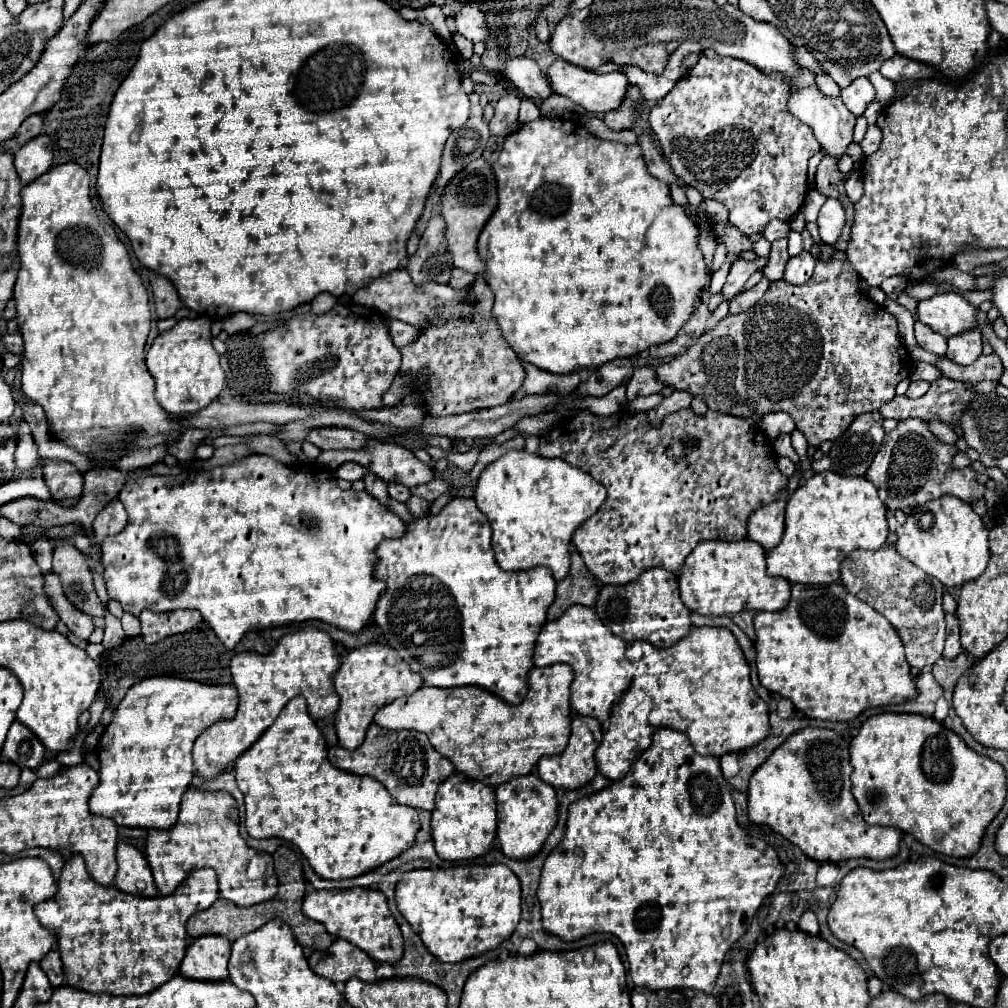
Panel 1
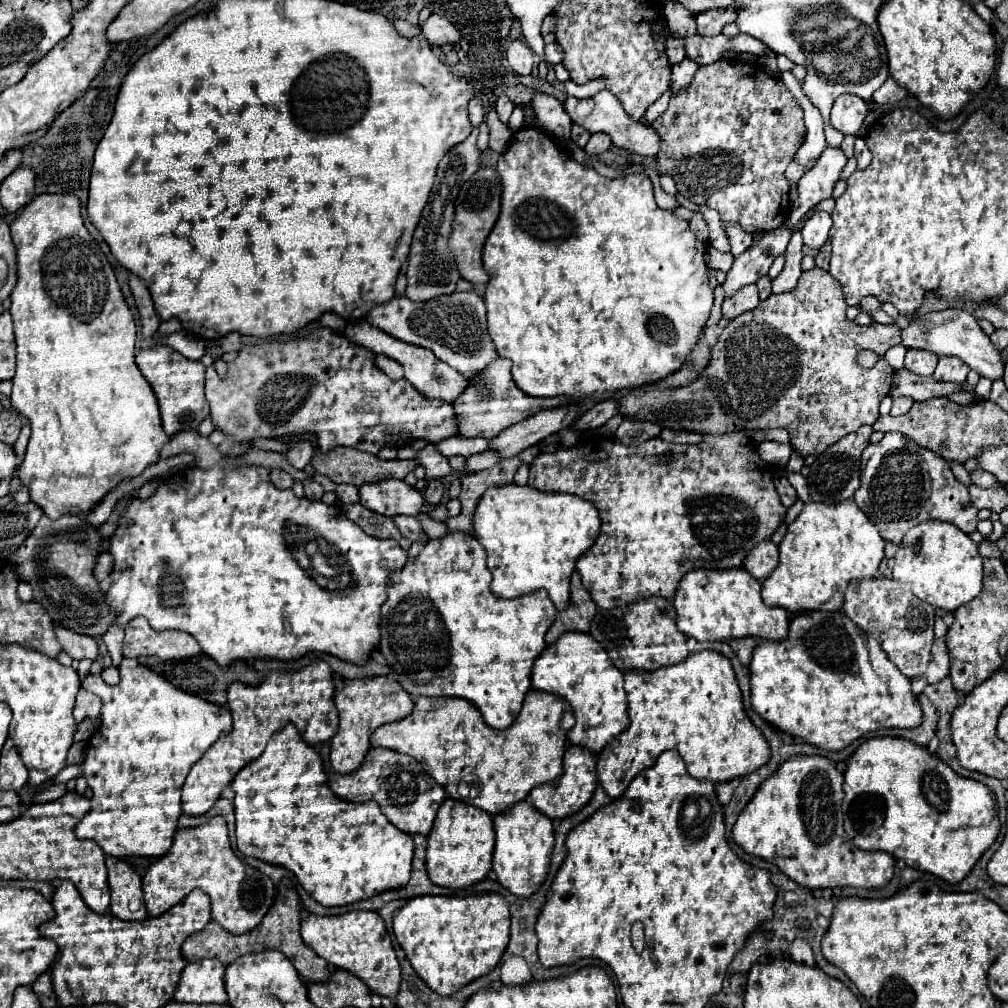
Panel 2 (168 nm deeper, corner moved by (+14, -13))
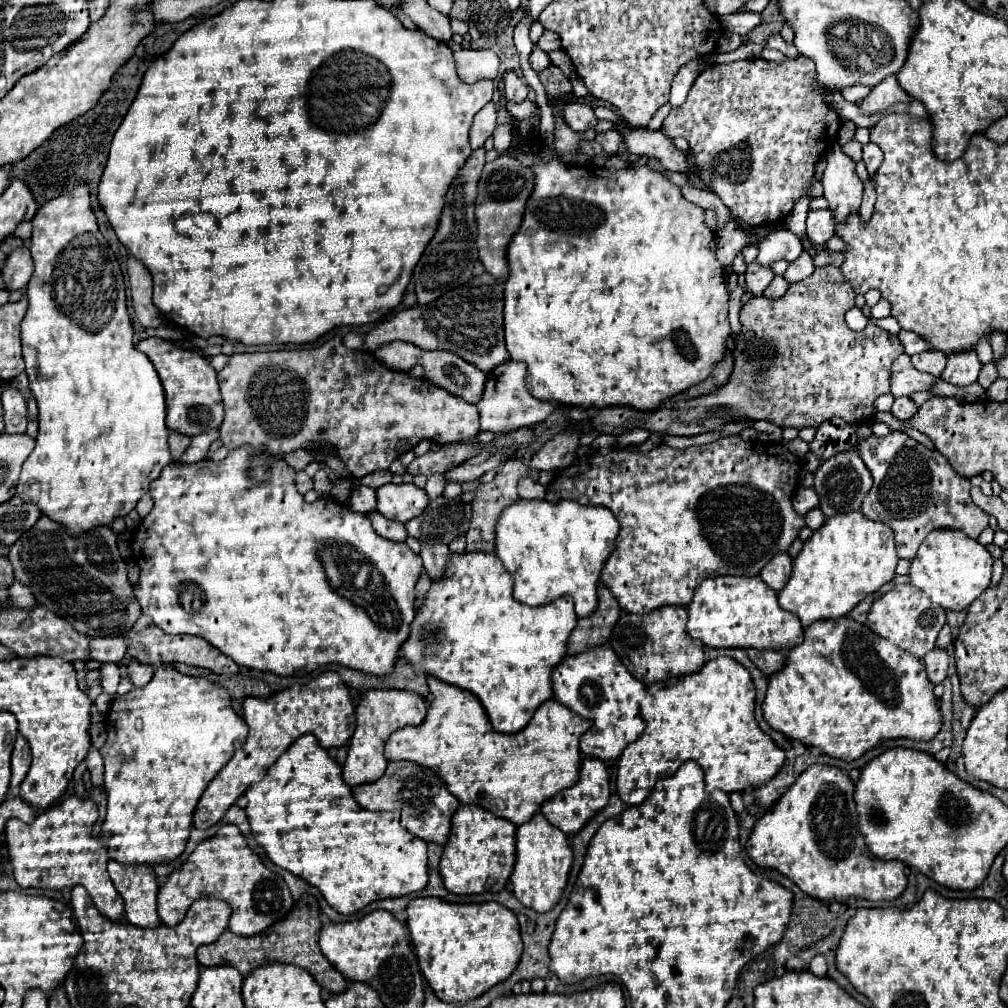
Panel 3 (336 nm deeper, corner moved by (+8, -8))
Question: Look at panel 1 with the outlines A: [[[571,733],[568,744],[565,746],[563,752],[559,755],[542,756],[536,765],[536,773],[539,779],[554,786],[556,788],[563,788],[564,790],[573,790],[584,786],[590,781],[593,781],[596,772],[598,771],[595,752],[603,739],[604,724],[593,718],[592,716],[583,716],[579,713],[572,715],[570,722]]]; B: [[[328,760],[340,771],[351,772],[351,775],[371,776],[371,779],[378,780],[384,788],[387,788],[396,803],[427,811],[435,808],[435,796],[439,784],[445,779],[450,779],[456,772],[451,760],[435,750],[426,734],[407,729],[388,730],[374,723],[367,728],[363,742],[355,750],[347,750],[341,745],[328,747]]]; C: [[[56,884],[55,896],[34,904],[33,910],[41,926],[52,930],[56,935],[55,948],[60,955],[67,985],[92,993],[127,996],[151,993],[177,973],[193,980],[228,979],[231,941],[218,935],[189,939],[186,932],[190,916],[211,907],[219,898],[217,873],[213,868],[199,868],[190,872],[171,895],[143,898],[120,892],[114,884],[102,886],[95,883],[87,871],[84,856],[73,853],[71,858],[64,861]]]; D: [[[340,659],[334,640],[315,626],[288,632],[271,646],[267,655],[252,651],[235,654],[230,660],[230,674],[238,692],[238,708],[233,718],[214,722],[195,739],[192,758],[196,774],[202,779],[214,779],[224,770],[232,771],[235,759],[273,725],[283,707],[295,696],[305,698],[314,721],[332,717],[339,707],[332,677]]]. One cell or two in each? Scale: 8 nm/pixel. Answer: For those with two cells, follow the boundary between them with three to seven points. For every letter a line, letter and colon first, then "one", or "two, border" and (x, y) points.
A: one
B: one
C: two, border (189, 939), (184, 955), (178, 965), (179, 972)
D: one

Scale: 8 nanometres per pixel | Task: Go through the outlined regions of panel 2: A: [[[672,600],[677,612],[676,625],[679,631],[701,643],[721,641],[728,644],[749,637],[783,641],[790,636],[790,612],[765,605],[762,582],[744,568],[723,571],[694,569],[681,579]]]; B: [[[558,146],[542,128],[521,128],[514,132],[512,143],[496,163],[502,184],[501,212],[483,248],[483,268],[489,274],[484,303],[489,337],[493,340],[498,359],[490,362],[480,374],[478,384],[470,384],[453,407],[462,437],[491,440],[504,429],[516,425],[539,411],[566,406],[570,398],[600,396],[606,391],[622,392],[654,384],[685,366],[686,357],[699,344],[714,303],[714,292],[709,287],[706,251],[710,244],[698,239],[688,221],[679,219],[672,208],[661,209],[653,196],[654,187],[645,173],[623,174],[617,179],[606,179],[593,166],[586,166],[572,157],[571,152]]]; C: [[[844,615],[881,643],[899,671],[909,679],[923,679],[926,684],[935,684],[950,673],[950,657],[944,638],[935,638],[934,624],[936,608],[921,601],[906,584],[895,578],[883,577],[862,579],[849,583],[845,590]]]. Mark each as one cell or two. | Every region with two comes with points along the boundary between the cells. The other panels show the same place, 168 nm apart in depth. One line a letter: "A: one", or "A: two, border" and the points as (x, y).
A: one
B: two, border (499, 357), (511, 361), (511, 378), (525, 394), (544, 397), (563, 395), (569, 398)
C: two, border (936, 638), (930, 648), (930, 658), (925, 670), (914, 678)

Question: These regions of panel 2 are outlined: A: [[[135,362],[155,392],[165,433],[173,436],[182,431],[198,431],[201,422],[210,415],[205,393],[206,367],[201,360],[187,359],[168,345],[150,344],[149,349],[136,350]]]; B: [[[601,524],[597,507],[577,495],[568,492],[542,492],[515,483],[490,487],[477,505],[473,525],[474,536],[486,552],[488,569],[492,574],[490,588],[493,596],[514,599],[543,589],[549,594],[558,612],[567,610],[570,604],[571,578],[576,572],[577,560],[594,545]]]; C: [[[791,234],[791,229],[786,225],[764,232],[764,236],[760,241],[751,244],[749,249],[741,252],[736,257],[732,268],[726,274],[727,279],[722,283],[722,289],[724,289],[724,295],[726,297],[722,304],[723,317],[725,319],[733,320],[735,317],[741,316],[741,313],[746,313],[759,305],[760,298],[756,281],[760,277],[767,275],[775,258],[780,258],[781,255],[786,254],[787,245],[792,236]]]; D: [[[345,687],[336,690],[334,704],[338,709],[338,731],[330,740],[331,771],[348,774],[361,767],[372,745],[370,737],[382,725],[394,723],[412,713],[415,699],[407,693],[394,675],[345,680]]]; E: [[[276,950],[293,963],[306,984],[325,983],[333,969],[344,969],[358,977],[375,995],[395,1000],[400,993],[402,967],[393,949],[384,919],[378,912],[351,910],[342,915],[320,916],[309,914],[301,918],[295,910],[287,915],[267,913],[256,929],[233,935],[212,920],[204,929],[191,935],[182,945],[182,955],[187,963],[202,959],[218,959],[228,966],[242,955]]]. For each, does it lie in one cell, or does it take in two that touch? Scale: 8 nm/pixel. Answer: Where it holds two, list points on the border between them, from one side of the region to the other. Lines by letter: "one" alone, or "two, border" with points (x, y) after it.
A: one
B: one
C: two, border (755, 284), (745, 284), (726, 298)
D: one
E: two, border (302, 919), (299, 928), (300, 937), (332, 969)

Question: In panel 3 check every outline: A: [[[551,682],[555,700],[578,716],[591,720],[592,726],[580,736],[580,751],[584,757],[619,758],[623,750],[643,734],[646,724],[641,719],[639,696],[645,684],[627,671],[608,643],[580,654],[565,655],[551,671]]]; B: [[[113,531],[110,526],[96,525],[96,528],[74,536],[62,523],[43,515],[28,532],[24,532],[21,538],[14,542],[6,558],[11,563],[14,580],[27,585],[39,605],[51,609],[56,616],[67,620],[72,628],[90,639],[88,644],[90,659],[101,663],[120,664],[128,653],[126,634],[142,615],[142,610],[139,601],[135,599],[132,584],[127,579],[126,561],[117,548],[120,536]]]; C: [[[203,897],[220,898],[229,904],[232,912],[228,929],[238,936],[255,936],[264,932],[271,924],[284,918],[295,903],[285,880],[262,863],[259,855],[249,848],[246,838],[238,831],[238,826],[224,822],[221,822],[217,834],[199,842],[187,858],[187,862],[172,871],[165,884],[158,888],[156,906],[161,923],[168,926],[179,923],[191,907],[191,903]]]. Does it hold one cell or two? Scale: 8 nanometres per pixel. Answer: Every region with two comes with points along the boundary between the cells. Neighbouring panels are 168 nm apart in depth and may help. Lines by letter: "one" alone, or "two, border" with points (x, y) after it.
A: one
B: two, border (125, 637), (121, 635), (107, 635), (93, 636), (90, 639)
C: one

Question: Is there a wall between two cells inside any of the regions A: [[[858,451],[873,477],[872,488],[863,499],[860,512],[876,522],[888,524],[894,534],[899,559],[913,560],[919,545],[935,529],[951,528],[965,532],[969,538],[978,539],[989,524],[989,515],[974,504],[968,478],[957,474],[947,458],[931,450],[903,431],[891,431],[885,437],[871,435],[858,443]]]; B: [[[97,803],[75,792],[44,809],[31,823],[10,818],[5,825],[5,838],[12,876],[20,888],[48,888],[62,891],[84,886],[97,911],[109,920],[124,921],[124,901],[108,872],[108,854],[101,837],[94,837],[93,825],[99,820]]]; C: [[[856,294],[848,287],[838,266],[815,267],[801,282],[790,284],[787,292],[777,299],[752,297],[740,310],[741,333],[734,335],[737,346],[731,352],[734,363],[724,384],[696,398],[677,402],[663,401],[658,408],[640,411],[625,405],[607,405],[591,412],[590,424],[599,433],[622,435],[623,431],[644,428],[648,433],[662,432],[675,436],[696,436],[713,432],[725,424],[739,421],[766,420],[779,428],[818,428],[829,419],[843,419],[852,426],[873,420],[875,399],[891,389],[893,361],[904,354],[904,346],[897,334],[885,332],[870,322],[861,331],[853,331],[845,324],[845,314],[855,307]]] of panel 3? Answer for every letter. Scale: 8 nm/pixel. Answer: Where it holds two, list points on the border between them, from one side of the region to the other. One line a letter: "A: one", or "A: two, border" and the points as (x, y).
A: one
B: one
C: one

